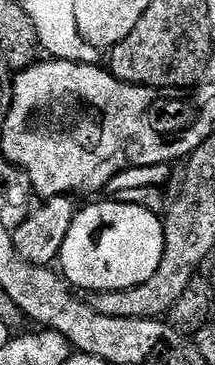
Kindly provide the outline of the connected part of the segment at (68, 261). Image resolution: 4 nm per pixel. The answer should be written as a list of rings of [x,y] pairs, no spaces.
[[[107,200],[107,202],[96,202],[85,210],[84,207],[77,209],[74,220],[66,232],[66,240],[62,240],[58,270],[69,287],[77,291],[129,290],[150,280],[150,276],[158,272],[158,264],[162,264],[163,255],[164,223],[161,215],[139,207],[138,204]]]

